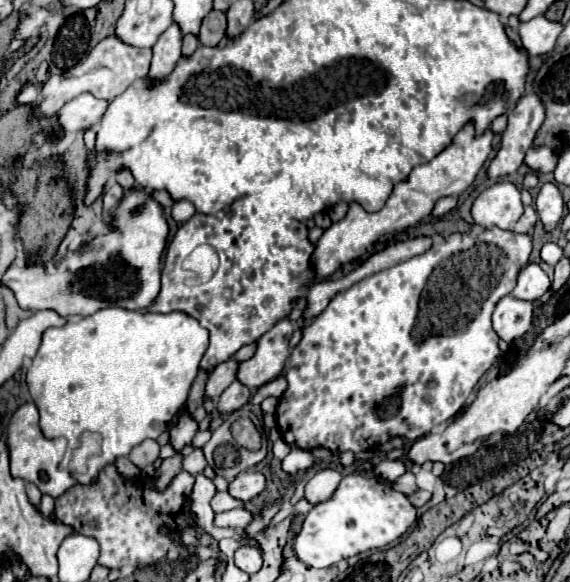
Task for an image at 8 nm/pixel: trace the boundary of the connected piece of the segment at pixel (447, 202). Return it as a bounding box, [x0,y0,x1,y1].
[432,198,456,218]

